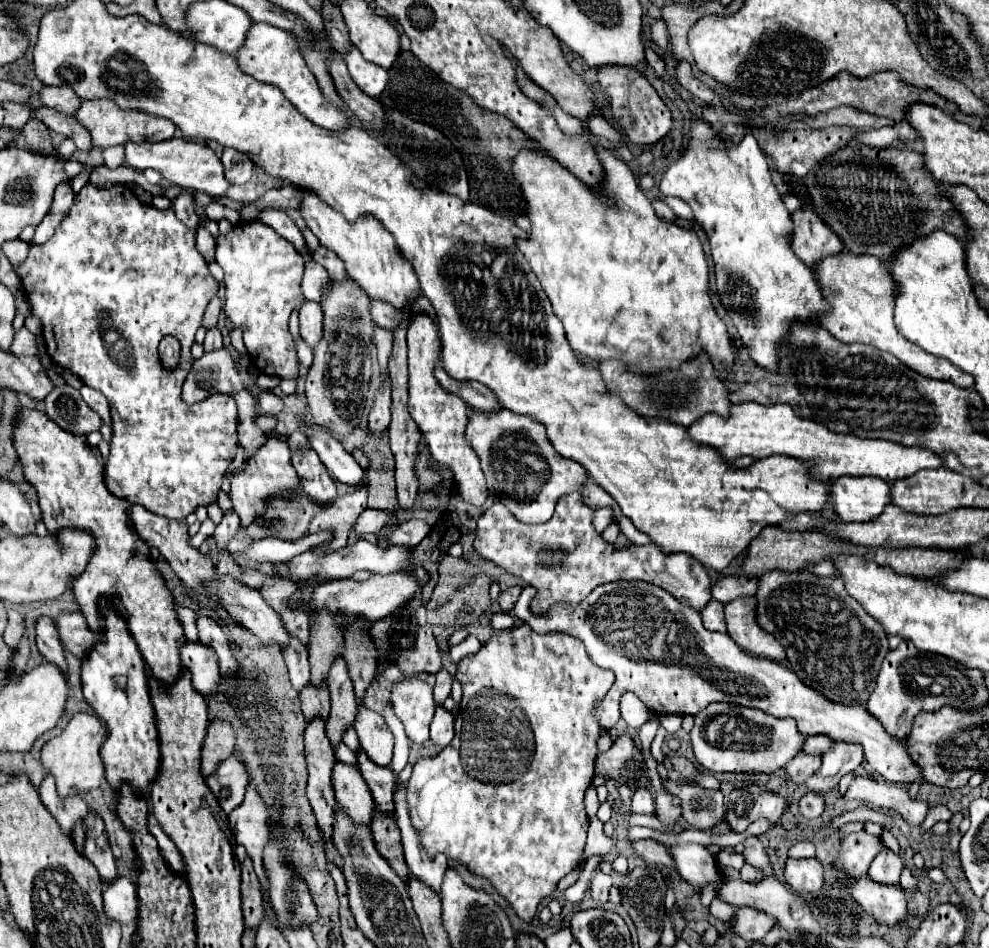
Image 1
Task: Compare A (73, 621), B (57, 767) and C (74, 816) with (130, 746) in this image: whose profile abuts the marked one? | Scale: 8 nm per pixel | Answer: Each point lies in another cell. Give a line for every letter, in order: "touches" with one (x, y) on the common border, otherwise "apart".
A: touches (91, 645)
B: touches (101, 742)
C: apart

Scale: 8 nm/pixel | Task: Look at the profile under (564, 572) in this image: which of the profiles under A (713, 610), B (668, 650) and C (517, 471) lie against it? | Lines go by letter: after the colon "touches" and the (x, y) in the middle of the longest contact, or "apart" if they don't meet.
A: touches (705, 604)
B: touches (604, 584)
C: touches (534, 523)

